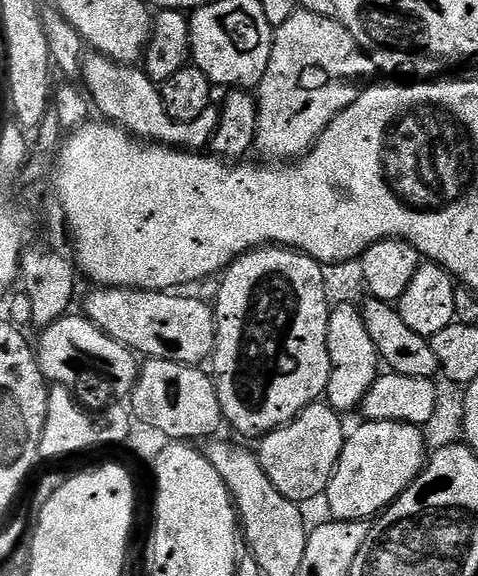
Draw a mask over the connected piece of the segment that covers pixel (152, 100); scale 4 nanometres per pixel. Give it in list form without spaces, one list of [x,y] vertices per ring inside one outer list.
[[[92,51],[83,57],[82,87],[90,103],[104,121],[116,124],[132,137],[152,144],[162,144],[180,150],[203,150],[210,145],[219,125],[219,109],[212,106],[193,122],[177,122],[169,118],[165,102],[159,93],[160,85],[153,83],[142,67],[120,64],[101,52]]]

